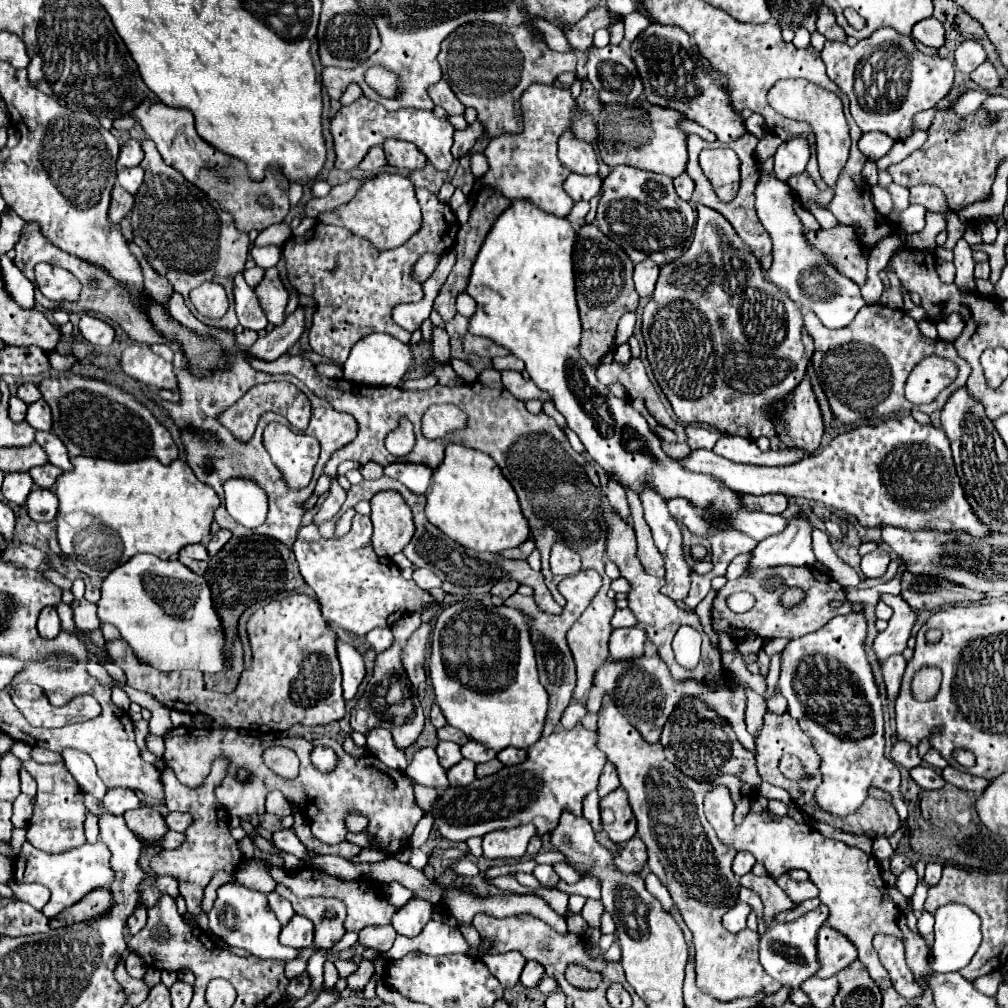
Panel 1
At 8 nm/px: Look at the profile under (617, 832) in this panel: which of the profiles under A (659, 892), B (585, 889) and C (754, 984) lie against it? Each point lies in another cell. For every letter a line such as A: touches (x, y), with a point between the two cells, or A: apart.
A: apart
B: apart
C: touches (631, 809)

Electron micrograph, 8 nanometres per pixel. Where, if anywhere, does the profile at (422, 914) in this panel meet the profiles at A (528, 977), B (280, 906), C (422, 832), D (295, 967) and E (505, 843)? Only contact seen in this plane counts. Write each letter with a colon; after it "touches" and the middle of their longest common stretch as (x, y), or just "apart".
A: apart
B: apart
C: apart
D: apart
E: apart

